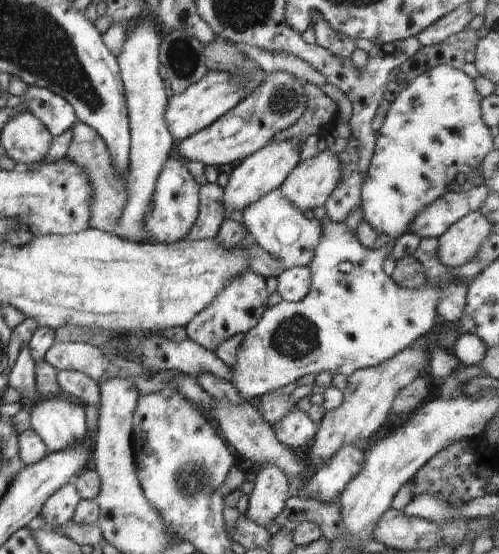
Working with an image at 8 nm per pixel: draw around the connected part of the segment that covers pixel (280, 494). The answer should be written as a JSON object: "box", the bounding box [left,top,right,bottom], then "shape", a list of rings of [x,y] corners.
{"box":[245,465,290,528],"shape":[[[264,465],[254,482],[245,517],[268,528],[284,510],[285,502],[290,497],[288,477],[281,468]]]}

